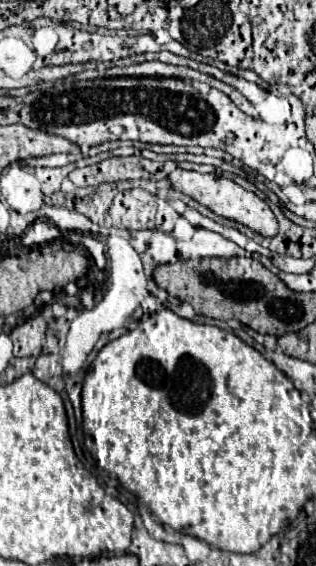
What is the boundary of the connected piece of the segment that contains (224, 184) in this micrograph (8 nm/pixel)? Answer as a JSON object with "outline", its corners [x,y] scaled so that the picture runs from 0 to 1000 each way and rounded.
{"outline":[[[560,297],[554,304],[535,307],[535,322],[566,339],[579,339],[579,343],[604,346],[611,353],[623,353],[630,360],[655,364],[687,382],[725,385],[725,389],[737,389],[750,396],[769,396],[769,399],[794,403],[801,410],[813,410],[826,417],[845,417],[845,420],[858,420],[858,417],[877,413],[877,385],[864,382],[864,375],[845,364],[845,357],[832,350],[820,350],[813,343],[763,332],[737,318],[718,318],[718,314],[687,311],[687,307],[630,307],[630,304],[598,304],[598,300]]]}

